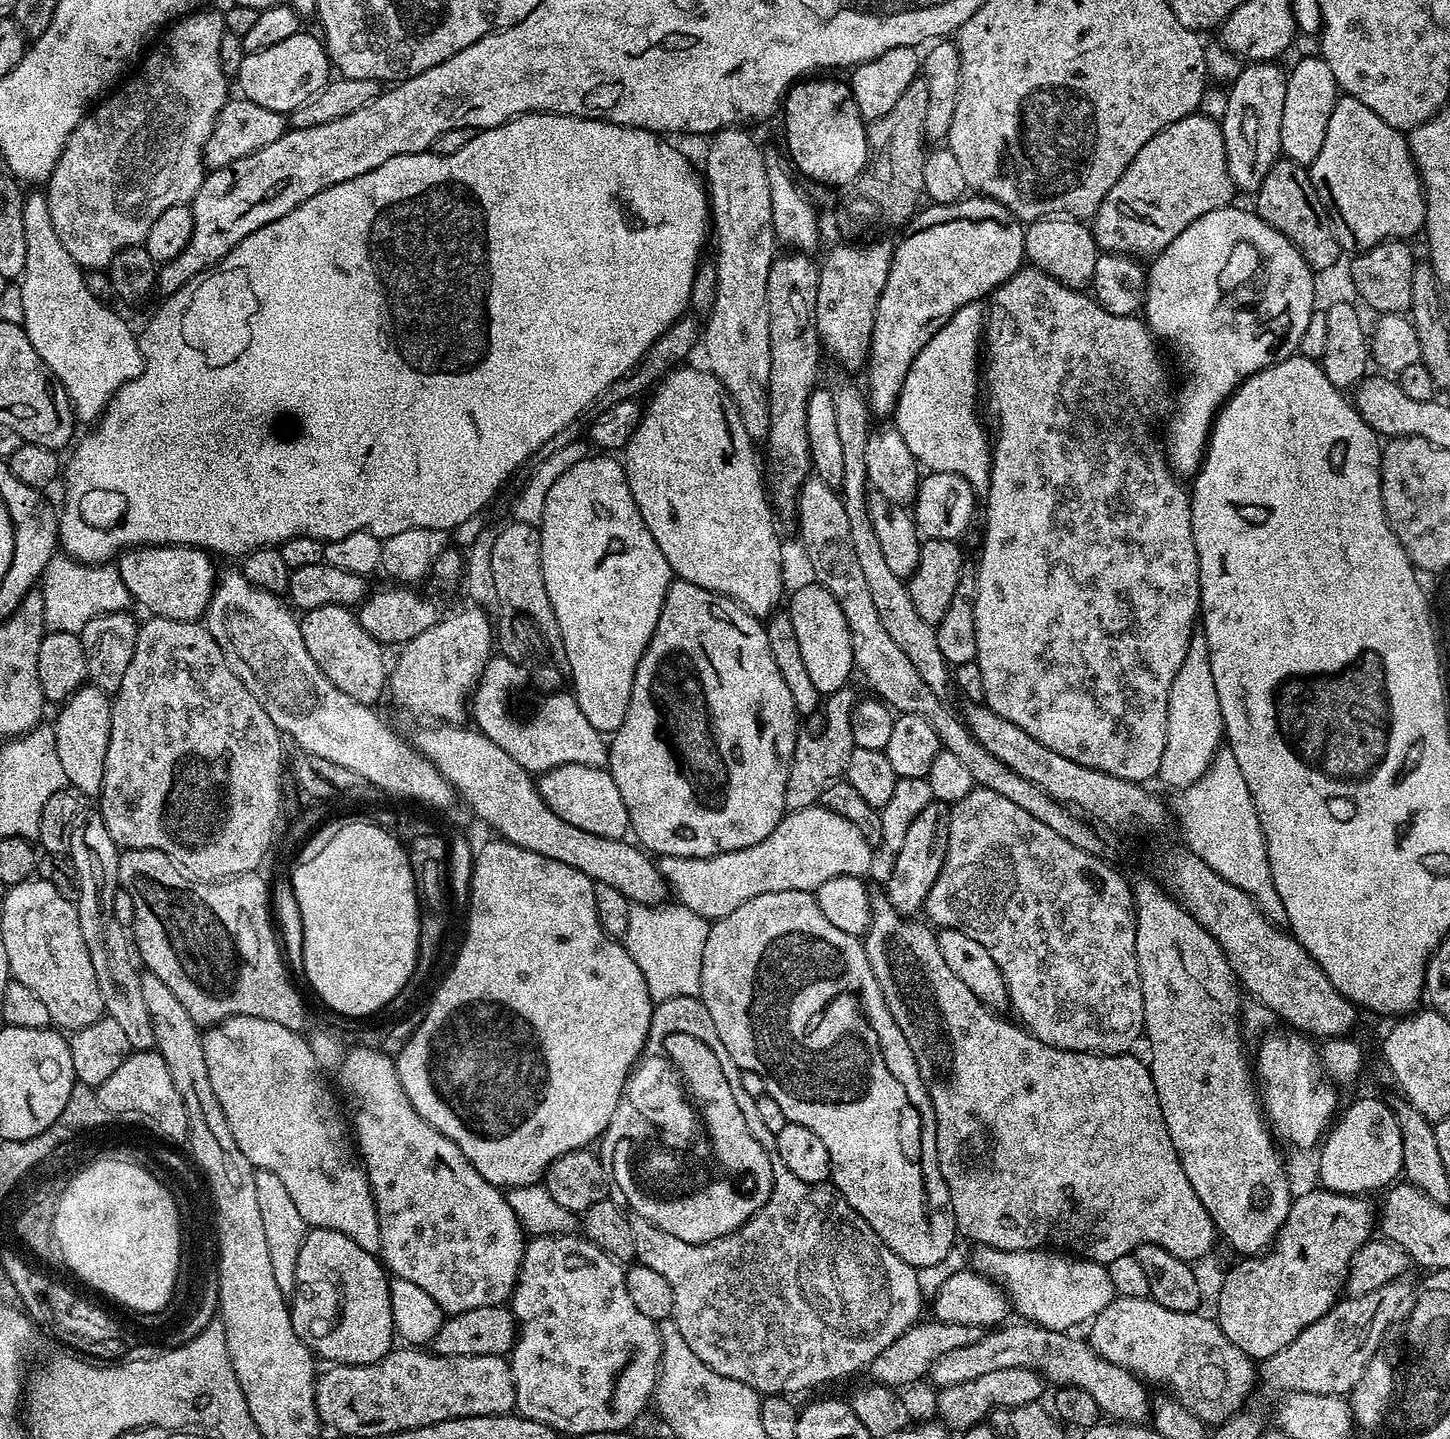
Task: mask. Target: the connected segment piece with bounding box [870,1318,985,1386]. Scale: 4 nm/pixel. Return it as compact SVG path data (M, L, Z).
M928 1318L928 1321L917 1322L907 1328L878 1358L874 1358L870 1365L871 1379L877 1384L885 1386L897 1386L896 1384L912 1384L931 1373L932 1363L942 1354L950 1354L950 1350L958 1350L958 1346L974 1346L985 1334L985 1329L978 1326L962 1326L961 1324L947 1324L935 1318Z

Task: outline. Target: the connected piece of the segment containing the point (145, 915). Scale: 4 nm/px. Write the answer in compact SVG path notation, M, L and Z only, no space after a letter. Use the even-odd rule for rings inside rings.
M130 848L120 852L118 874L120 888L128 892L134 902L134 922L130 928L142 964L144 959L143 967L162 978L196 1024L211 1026L232 1016L253 1016L278 1022L278 1026L286 1026L286 1030L305 1031L304 1000L292 985L293 977L282 955L270 911L270 884L260 877L259 871L215 882L194 880L166 854L153 848Z

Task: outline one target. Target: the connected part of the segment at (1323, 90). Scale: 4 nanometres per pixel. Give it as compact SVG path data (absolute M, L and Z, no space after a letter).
M1316 54L1298 61L1292 72L1290 68L1287 78L1280 150L1294 163L1311 166L1314 158L1318 158L1318 150L1322 150L1322 142L1326 142L1326 125L1330 122L1330 114L1338 99L1336 79L1334 74L1330 74L1330 66L1326 66L1326 62Z

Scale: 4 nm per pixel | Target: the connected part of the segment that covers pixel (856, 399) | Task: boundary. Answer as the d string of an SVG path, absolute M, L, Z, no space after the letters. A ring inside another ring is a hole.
M836 380L830 384L830 391L834 398L834 415L838 425L838 439L842 446L842 482L838 489L846 506L846 518L850 518L850 538L854 542L854 555L858 557L858 563L862 575L866 578L874 607L878 610L878 622L890 634L890 639L897 644L910 658L914 670L918 670L922 682L941 698L947 697L948 687L954 684L954 676L946 658L942 658L942 650L938 650L938 638L933 625L922 622L918 610L914 610L914 602L910 602L907 583L890 571L890 565L885 561L878 543L878 536L874 534L874 524L870 522L868 513L868 497L870 485L866 474L866 442L870 435L868 420L870 421L870 409L865 396L856 384L848 380Z

